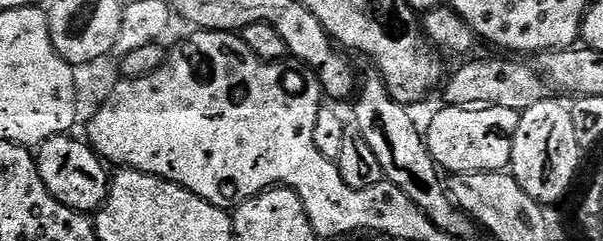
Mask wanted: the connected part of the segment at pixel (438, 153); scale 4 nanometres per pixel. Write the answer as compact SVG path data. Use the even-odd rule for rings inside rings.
M444 105L442 109L432 116L427 130L425 126L427 150L431 153L431 159L435 161L440 171L446 172L448 175L472 174L473 172L503 172L510 167L513 136L517 132L520 111L497 108L496 106L472 108Z

